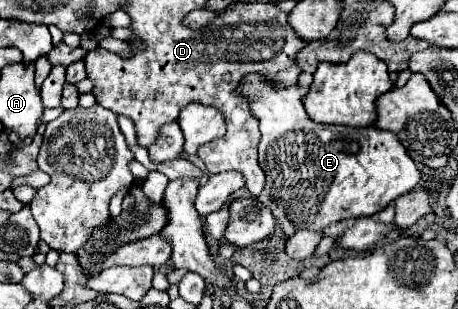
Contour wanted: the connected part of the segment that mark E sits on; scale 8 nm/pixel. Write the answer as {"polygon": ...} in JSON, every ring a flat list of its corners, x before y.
{"polygon":[[246,74,236,86,236,92,250,102,250,112,260,122,262,140,258,146,258,162,266,174,266,192,270,198,284,210,288,220,296,224,296,228,308,230,324,230,332,222,340,222,346,218,372,216,384,210,398,196,410,192,420,182,420,170,414,160,406,154,406,148,398,142,392,132,380,130,376,126,366,128,348,128,334,124,316,124,308,118,302,96,306,88,294,86,274,86,268,82,270,78,262,74]]}

